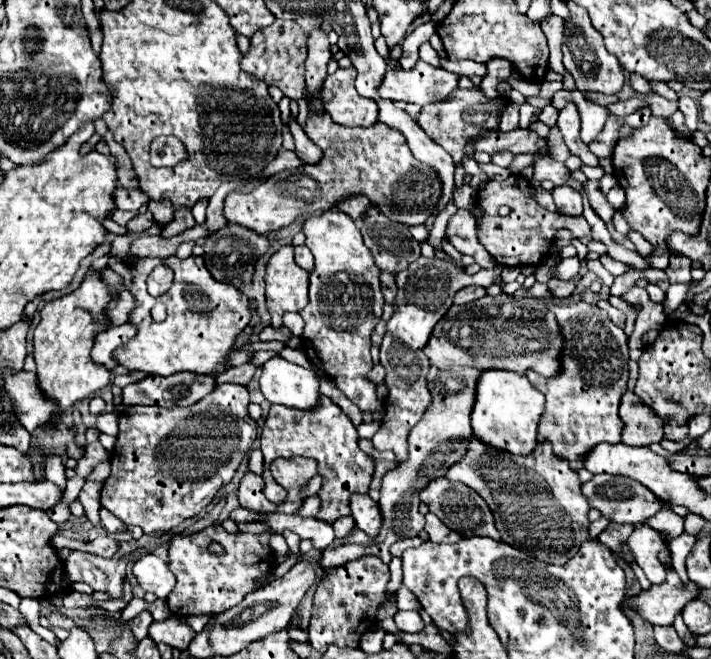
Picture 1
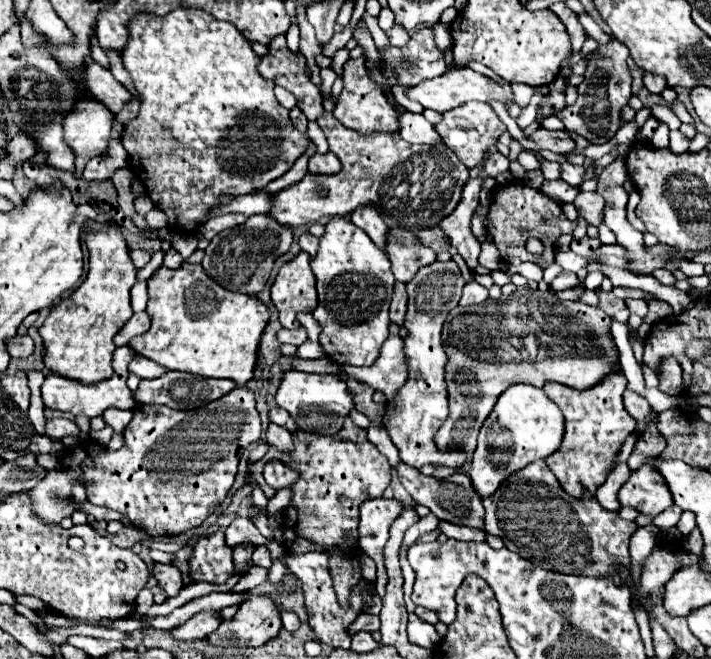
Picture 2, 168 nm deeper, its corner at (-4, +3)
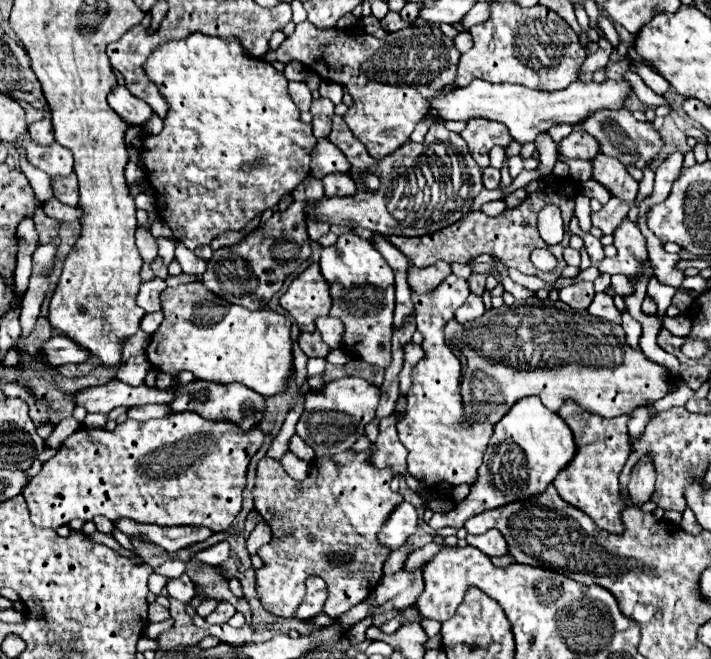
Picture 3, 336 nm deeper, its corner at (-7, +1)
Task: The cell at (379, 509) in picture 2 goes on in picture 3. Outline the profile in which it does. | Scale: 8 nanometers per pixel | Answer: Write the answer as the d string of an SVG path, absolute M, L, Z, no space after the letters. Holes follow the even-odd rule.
M400 502L386 518L378 534L378 542L388 550L398 550L406 542L406 538L416 532L416 520L418 516L414 506L410 502Z

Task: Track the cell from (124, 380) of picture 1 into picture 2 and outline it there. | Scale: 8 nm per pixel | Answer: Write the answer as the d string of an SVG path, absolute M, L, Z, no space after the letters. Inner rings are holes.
M135 356L133 362L129 364L129 370L135 372L139 378L159 378L163 372L167 372L165 366L159 366L157 362L145 358L145 356Z

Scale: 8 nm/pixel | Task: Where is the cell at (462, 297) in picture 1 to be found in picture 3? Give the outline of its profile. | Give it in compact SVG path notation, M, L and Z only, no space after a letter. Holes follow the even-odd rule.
M470 294L468 300L466 300L466 304L456 312L456 320L458 320L460 324L472 322L472 320L480 318L480 316L484 314L484 310L486 310L486 306L484 306L484 302L482 302L482 296Z

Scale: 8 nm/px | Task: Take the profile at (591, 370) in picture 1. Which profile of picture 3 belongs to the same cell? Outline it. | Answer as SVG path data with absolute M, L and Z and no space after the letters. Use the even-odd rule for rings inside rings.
M566 400L560 408L560 416L566 420L574 434L576 442L576 454L572 462L560 470L560 474L554 480L554 486L558 494L568 502L574 504L578 510L588 514L600 528L620 534L620 512L624 510L624 504L620 500L620 482L618 476L630 456L630 436L628 436L628 422L630 416L616 416L616 418L602 418L596 414L586 412L580 404Z

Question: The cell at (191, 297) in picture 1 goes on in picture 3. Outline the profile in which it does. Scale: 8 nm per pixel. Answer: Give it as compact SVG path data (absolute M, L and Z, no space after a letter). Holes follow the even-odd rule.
M202 280L180 284L176 288L166 288L160 294L160 304L164 320L160 328L150 336L150 344L146 348L146 356L152 366L170 374L176 374L178 370L190 370L200 380L210 380L220 384L240 382L262 396L272 396L284 390L292 372L292 346L290 346L292 322L288 316L278 314L270 308L248 310L244 306L230 304L224 298L210 292L202 284Z

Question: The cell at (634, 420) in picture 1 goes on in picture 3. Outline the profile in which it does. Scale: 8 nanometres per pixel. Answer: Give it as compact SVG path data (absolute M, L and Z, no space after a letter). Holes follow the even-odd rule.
M644 456L632 468L632 478L630 478L630 484L628 484L630 496L632 496L632 500L634 500L636 506L640 506L640 504L644 504L644 502L650 500L654 480L656 480L656 470L654 470L652 458L650 456Z

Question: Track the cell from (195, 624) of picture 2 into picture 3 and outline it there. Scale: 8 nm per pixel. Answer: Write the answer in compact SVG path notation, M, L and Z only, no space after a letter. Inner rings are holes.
M220 602L218 608L216 608L210 616L206 616L206 620L208 620L208 624L224 624L224 622L228 622L234 614L236 614L236 608L234 608L230 602Z

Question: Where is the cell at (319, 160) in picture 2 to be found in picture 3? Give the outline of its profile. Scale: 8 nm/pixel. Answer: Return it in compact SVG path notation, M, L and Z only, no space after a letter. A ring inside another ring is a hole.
M332 172L322 178L326 196L352 196L356 184L348 172Z

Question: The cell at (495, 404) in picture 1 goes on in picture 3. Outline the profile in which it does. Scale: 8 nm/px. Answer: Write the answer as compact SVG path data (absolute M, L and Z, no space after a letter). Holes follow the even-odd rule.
M526 396L524 400L518 400L498 424L494 424L494 434L488 442L484 462L478 468L478 478L470 486L470 494L458 504L456 512L434 513L428 525L434 530L442 526L462 528L468 518L484 510L536 496L544 492L544 488L556 478L556 472L572 460L574 452L576 446L568 424L556 412L548 410L540 398Z

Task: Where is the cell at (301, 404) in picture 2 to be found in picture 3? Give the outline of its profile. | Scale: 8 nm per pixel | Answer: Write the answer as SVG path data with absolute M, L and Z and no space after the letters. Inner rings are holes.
M340 378L324 384L320 390L310 390L304 396L304 412L296 424L296 434L314 448L316 456L334 456L354 446L364 426L374 418L380 388L362 378Z

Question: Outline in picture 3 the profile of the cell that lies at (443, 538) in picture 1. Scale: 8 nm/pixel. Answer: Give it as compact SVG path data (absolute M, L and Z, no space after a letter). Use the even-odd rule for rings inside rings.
M488 530L480 536L466 536L466 542L478 550L482 550L489 557L500 557L508 553L508 547L503 536L498 530Z

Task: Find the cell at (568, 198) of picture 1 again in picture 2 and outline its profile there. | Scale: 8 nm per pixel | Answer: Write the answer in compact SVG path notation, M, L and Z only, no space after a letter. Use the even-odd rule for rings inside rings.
M579 192L575 198L575 208L579 216L587 220L587 224L599 226L603 222L603 210L605 210L605 200L597 192Z

